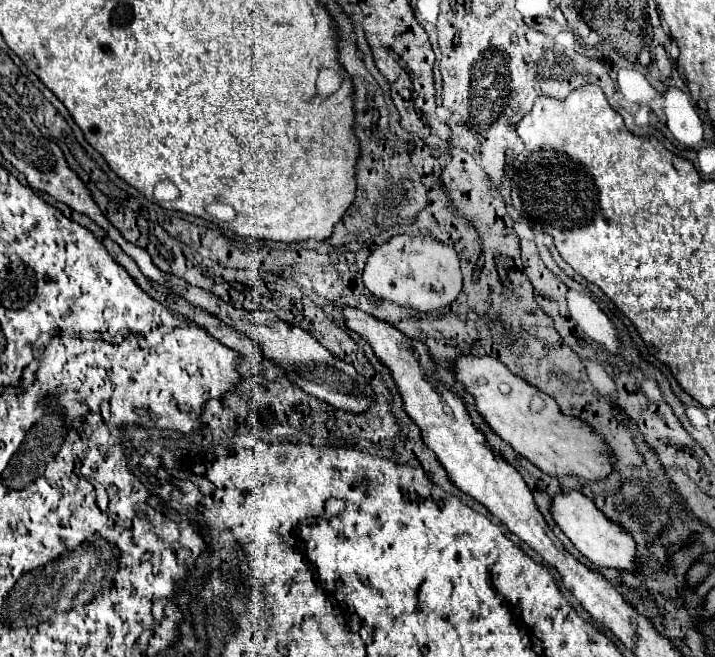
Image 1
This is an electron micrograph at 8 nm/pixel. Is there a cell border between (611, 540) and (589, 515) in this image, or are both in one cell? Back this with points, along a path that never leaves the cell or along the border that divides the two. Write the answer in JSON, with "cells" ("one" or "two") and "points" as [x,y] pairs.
{"cells":"one","points":[[600,526]]}

